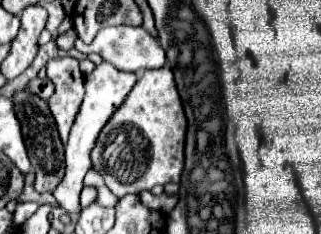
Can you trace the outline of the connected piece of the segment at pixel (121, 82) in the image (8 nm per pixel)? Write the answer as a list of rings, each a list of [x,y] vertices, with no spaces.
[[[102,61],[90,75],[86,75],[86,97],[82,101],[82,107],[76,115],[76,121],[70,131],[70,139],[66,143],[66,175],[62,183],[54,189],[54,197],[60,207],[64,207],[68,213],[80,213],[80,191],[82,191],[82,179],[86,171],[90,169],[90,151],[94,147],[94,141],[100,133],[100,129],[106,125],[106,121],[112,117],[112,113],[122,105],[126,95],[132,91],[134,83],[138,81],[136,73],[126,73],[116,69],[114,65]]]

